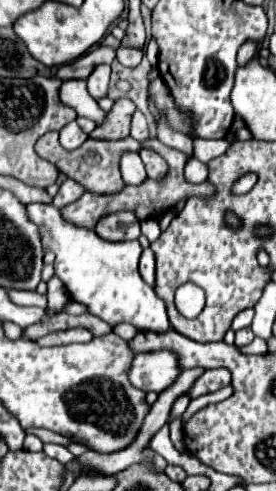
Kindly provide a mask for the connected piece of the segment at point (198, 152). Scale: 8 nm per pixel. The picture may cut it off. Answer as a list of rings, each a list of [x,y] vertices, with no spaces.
[[[196,139],[194,141],[194,157],[198,157],[202,163],[208,163],[212,157],[224,155],[232,141],[220,139],[220,141],[208,141],[208,139]]]

